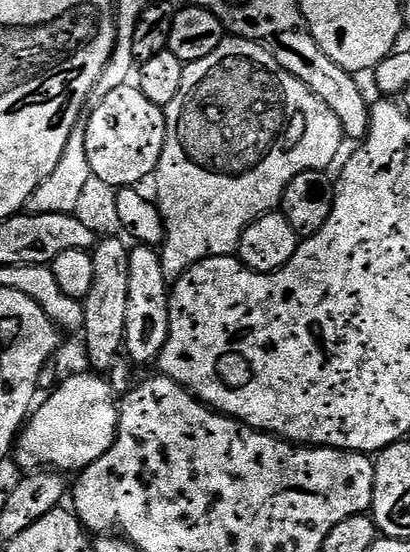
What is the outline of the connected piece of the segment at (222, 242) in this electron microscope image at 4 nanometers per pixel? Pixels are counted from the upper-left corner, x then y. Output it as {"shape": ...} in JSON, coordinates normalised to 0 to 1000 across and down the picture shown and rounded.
{"shape":[[[571,63],[556,65],[520,92],[520,100],[500,100],[500,107],[459,111],[446,121],[446,141],[441,143],[441,165],[422,187],[402,192],[407,208],[407,250],[402,266],[393,274],[393,288],[383,308],[388,321],[388,357],[383,370],[398,391],[398,408],[407,415],[407,428],[393,446],[393,464],[398,469],[398,489],[410,504],[432,505],[446,493],[478,480],[480,475],[500,471],[505,466],[559,466],[580,453],[588,426],[632,393],[644,393],[649,386],[678,380],[690,370],[690,355],[705,339],[710,326],[744,310],[766,306],[805,308],[807,297],[817,292],[817,283],[827,277],[827,268],[841,263],[837,245],[837,225],[812,201],[771,168],[734,143],[705,136],[685,114],[676,114],[659,92],[627,74],[595,74],[590,67]]]}

